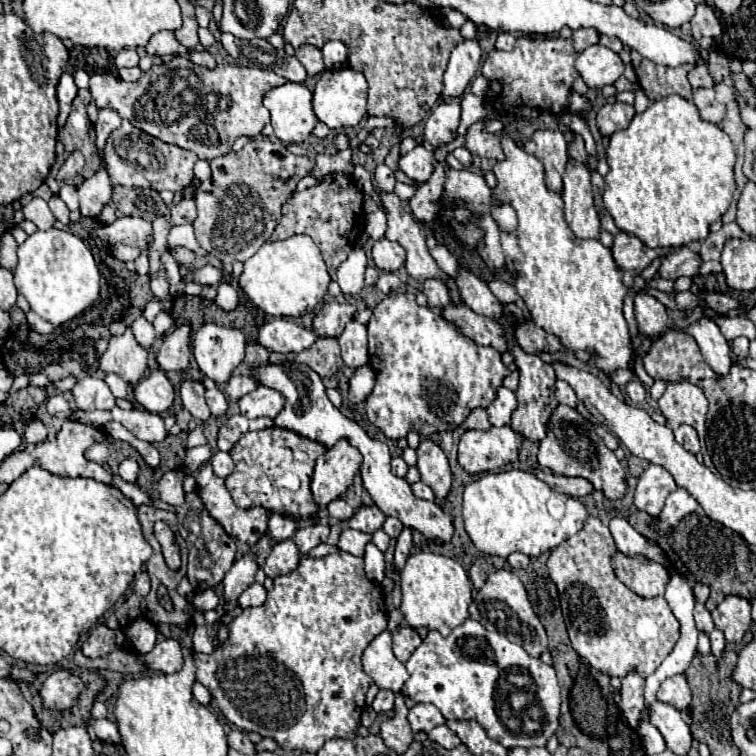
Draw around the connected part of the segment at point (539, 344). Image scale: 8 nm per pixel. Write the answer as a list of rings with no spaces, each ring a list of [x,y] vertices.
[[[522,322],[516,326],[514,330],[516,334],[516,340],[518,344],[530,352],[530,354],[536,354],[536,352],[558,352],[558,350],[564,350],[562,342],[552,336],[552,334],[546,334],[542,328],[538,328],[534,322]]]

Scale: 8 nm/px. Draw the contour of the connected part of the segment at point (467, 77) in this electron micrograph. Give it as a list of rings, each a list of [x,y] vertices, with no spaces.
[[[462,40],[450,56],[446,74],[444,74],[444,98],[458,98],[464,88],[474,78],[476,70],[482,66],[482,50],[478,40]]]

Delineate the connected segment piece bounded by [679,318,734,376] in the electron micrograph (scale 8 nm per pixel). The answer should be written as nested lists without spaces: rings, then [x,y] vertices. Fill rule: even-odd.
[[[700,318],[698,322],[694,322],[688,328],[682,328],[679,331],[688,332],[698,342],[706,364],[718,376],[726,376],[730,372],[730,366],[734,364],[734,360],[730,356],[730,346],[714,320]]]

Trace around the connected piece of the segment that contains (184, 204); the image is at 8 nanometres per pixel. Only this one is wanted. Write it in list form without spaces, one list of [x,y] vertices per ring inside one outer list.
[[[182,198],[178,204],[172,206],[170,210],[170,224],[192,224],[196,218],[196,204],[192,198]]]

